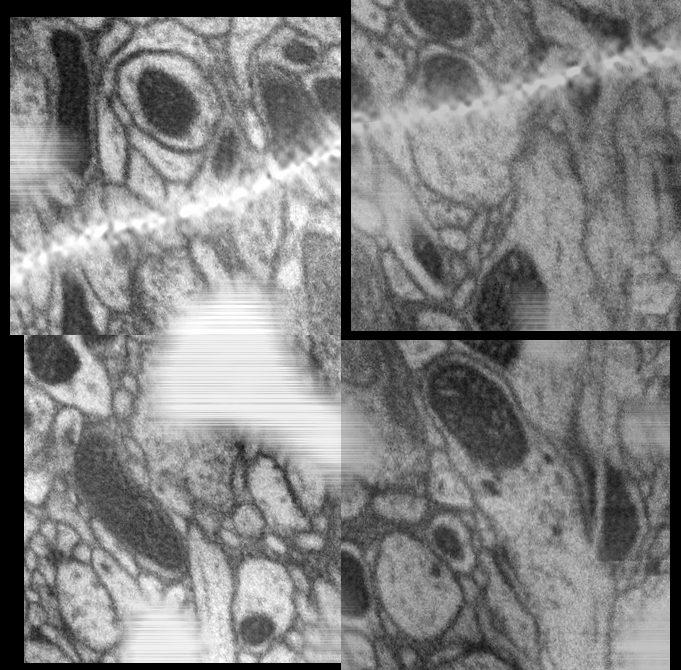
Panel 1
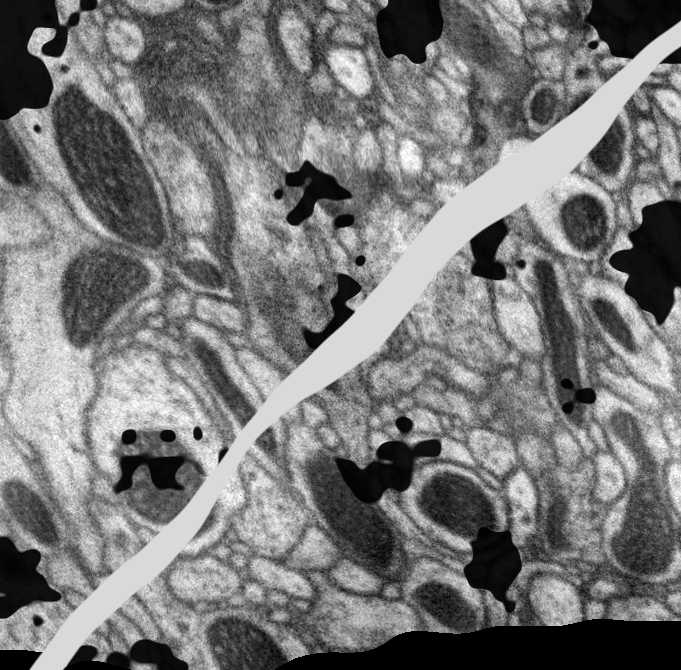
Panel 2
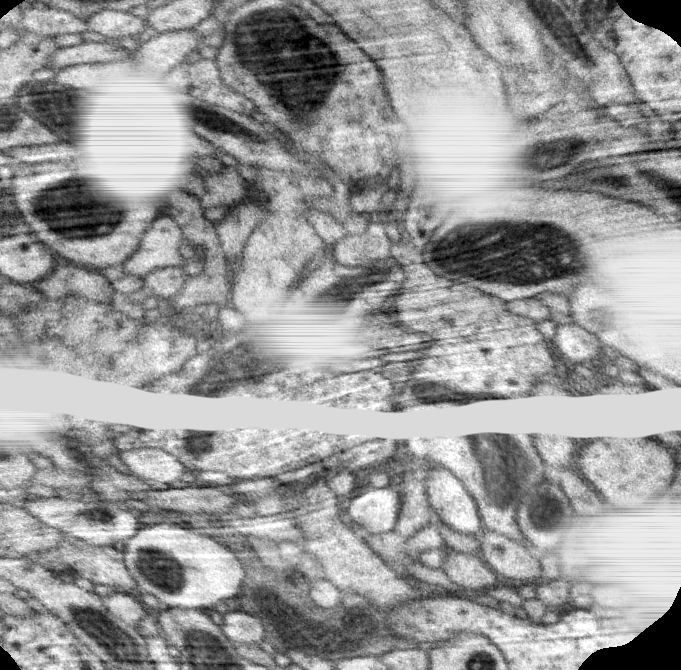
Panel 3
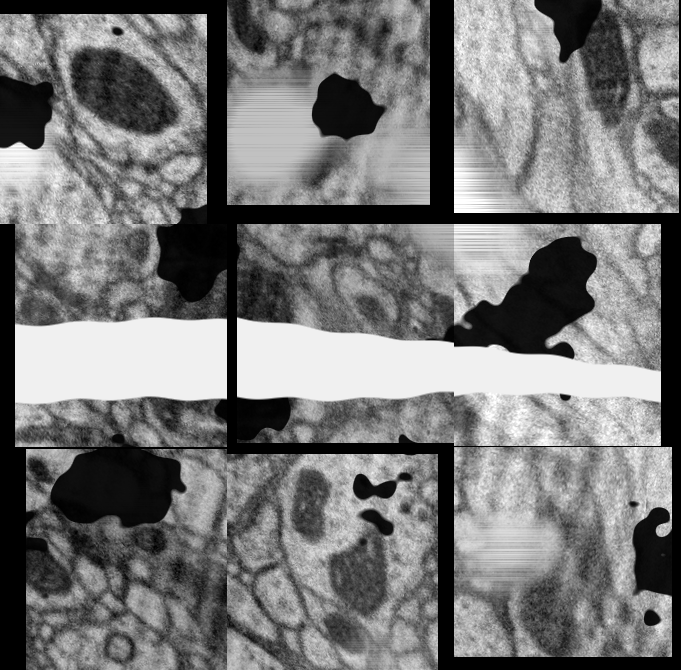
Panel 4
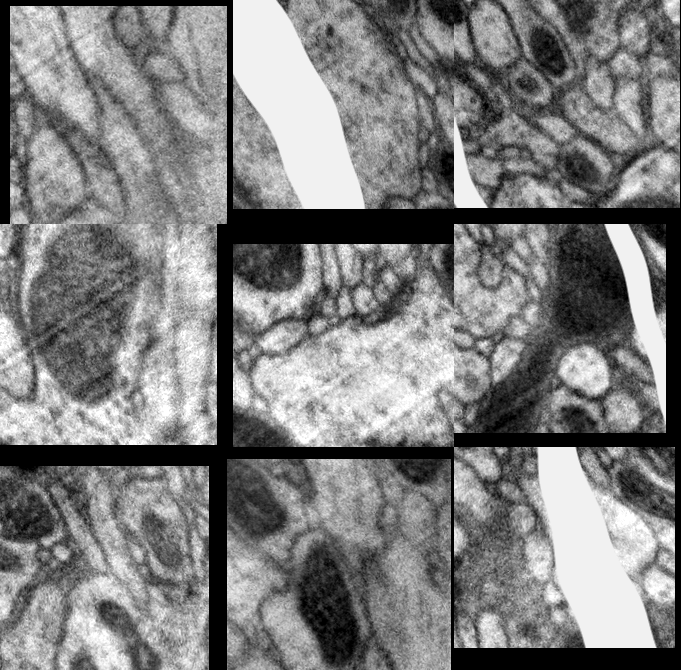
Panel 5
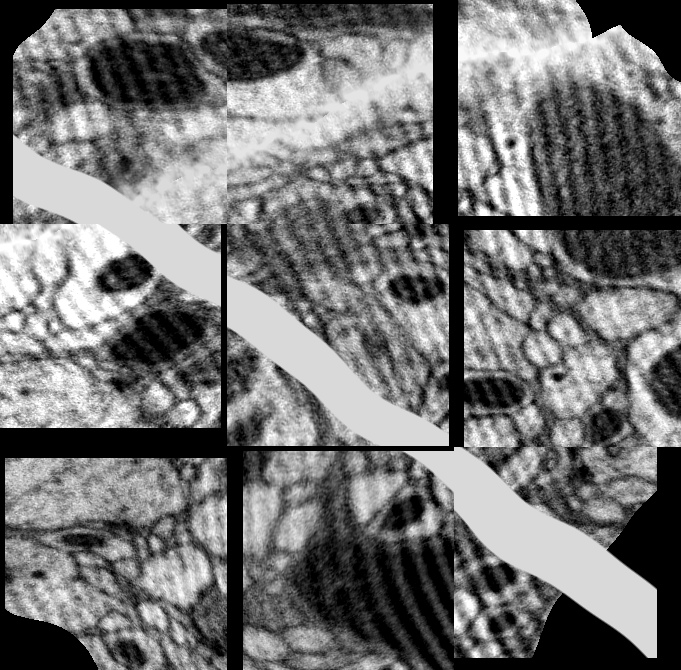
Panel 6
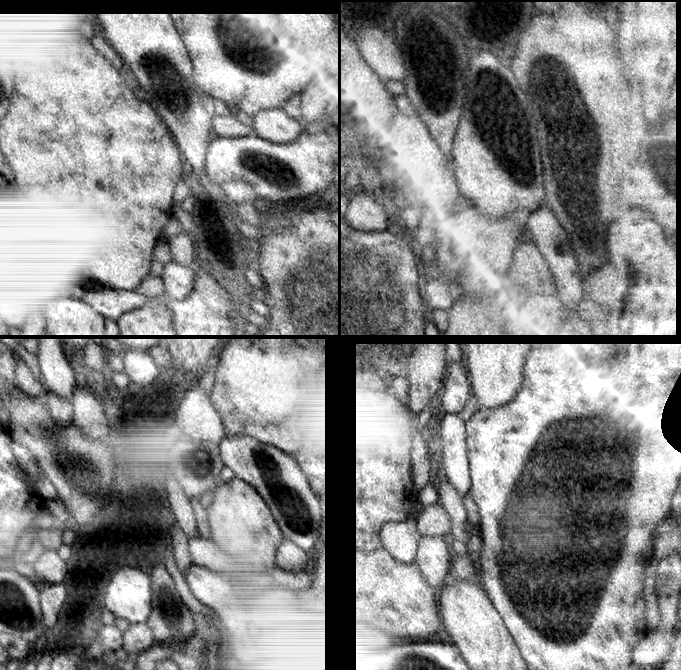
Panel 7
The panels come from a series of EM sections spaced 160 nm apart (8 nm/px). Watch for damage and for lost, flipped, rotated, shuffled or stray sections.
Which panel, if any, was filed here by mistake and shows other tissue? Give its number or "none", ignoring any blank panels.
none

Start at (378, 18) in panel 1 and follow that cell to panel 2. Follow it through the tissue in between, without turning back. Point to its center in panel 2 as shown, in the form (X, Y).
(271, 572)

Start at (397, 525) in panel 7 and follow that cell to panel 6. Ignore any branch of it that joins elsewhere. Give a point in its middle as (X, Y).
(540, 349)

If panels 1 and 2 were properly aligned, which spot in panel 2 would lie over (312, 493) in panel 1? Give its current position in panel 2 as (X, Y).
(285, 47)

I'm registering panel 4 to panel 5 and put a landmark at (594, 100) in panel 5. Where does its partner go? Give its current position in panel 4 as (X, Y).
(384, 661)

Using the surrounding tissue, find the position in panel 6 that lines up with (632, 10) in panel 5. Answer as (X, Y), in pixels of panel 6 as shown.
(504, 294)

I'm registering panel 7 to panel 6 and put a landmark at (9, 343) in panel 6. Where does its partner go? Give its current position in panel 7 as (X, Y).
(174, 102)

